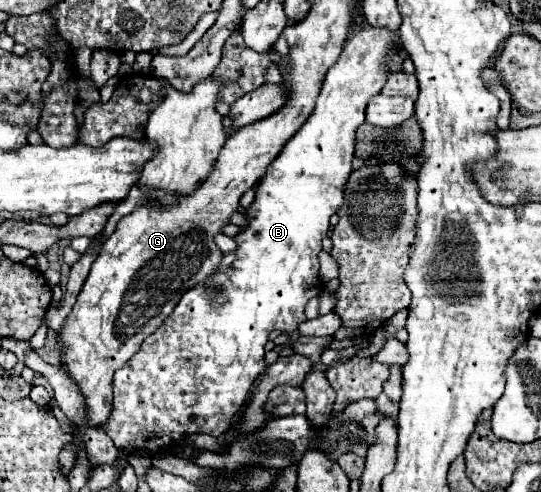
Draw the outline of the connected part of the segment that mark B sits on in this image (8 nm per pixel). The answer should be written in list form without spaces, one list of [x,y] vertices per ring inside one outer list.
[[[361,24],[347,40],[337,64],[331,66],[331,70],[327,72],[325,76],[325,82],[323,82],[323,88],[321,88],[321,94],[317,98],[317,104],[315,104],[315,110],[313,114],[307,118],[307,122],[299,128],[299,132],[285,144],[285,148],[281,150],[281,154],[275,158],[275,162],[267,168],[267,174],[263,176],[263,180],[259,182],[257,190],[255,190],[255,202],[247,208],[247,218],[249,218],[249,224],[243,228],[243,232],[239,236],[235,236],[237,240],[237,252],[231,252],[231,254],[225,254],[223,256],[223,262],[221,262],[221,270],[215,272],[215,276],[209,276],[203,284],[191,288],[189,292],[185,292],[185,296],[179,300],[179,304],[175,306],[175,310],[171,312],[171,316],[161,324],[159,330],[155,330],[139,348],[139,352],[127,360],[127,364],[123,368],[119,368],[115,372],[115,378],[113,378],[113,410],[111,410],[111,416],[107,418],[107,422],[101,426],[109,438],[113,440],[113,444],[117,446],[117,450],[123,450],[123,452],[137,452],[137,450],[151,450],[151,452],[159,452],[163,448],[169,448],[173,442],[155,442],[155,440],[173,440],[173,438],[179,438],[179,436],[185,436],[185,434],[195,434],[195,432],[205,432],[205,434],[211,434],[211,436],[221,436],[223,432],[227,432],[227,428],[231,426],[231,420],[235,416],[235,412],[241,408],[241,404],[245,402],[255,378],[265,370],[265,342],[269,340],[269,334],[273,330],[277,332],[295,332],[297,326],[307,320],[303,310],[305,310],[305,304],[311,296],[317,296],[321,290],[323,290],[323,284],[319,280],[319,260],[317,260],[317,254],[321,252],[321,240],[327,236],[327,230],[329,230],[329,218],[337,212],[337,208],[343,204],[343,186],[353,170],[351,162],[353,162],[353,146],[355,146],[355,130],[365,122],[365,108],[367,108],[367,102],[371,96],[379,94],[379,90],[383,88],[387,76],[389,76],[389,70],[387,70],[387,60],[391,60],[391,52],[395,50],[395,38],[397,34],[391,32],[389,28],[375,28],[371,24]]]

